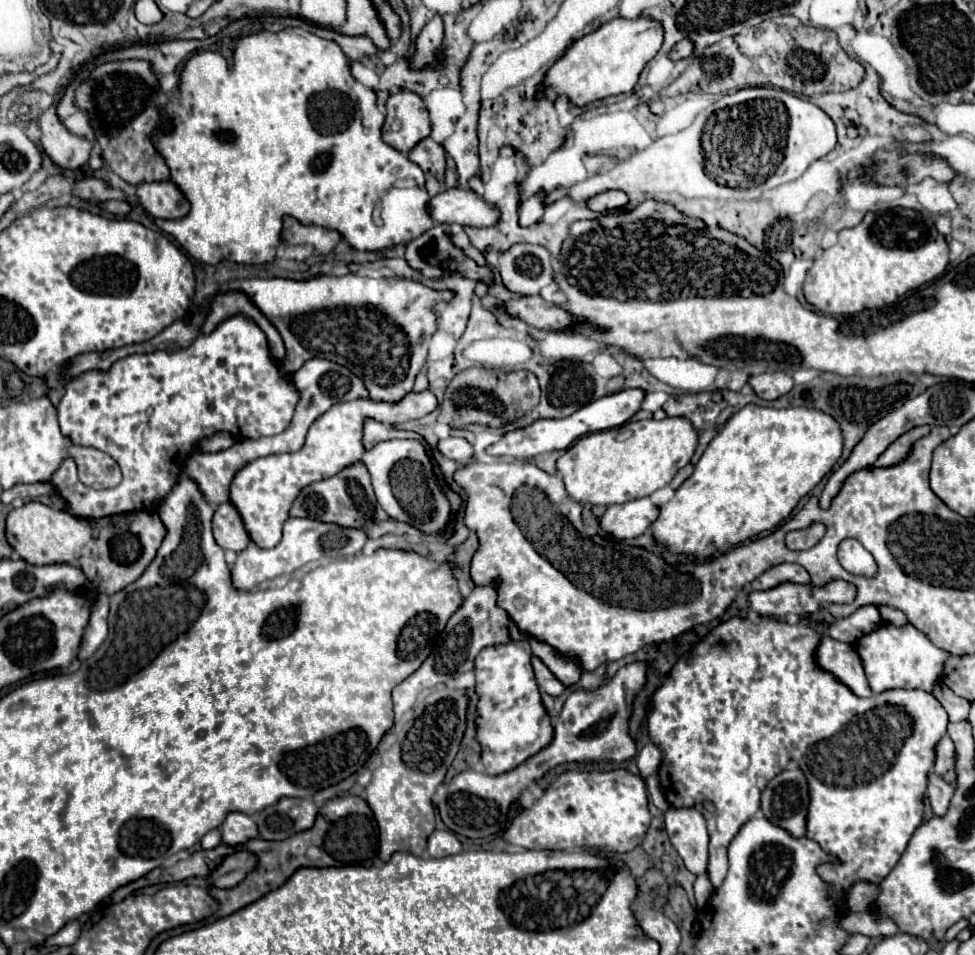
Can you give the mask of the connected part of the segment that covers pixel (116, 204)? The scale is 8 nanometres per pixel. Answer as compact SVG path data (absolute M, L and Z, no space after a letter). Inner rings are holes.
M109 200L109 202L103 202L101 208L107 210L107 212L111 212L111 214L115 214L115 216L125 216L125 214L131 210L131 206L129 206L127 202L123 202L123 200Z

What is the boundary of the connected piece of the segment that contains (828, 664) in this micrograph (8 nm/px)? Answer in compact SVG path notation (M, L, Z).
M823 636L815 650L815 662L821 670L829 672L841 684L845 684L855 696L871 694L865 672L861 668L861 660L857 652L853 652L853 646L833 640L831 636Z

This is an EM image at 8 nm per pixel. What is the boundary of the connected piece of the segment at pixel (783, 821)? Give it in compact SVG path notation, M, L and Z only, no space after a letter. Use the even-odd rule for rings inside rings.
M783 770L777 774L761 794L761 810L769 820L781 828L789 828L789 832L797 838L805 836L807 830L807 810L809 810L809 788L803 770Z

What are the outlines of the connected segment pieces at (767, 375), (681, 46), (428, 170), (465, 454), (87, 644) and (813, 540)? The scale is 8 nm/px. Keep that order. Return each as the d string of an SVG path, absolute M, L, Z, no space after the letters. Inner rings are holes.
M763 372L749 378L751 388L763 400L775 400L793 388L793 378L785 372Z
M681 40L681 42L677 42L675 46L673 46L673 52L669 54L669 58L671 60L681 60L681 58L687 58L687 56L691 56L693 54L693 42L691 40Z
M425 138L419 144L415 144L409 150L407 156L409 156L411 162L421 166L421 170L425 174L431 174L431 176L443 180L443 174L445 174L445 150L443 150L441 144L433 142L431 138Z
M445 438L445 440L439 440L437 442L437 450L449 458L449 460L455 460L459 464L465 464L469 460L473 460L473 446L465 440L465 438Z
M99 594L91 608L91 618L81 642L81 650L79 650L81 662L85 662L103 644L107 636L107 614L109 614L109 598L105 594Z
M815 522L803 530L795 530L795 532L787 532L785 536L785 546L789 550L807 550L811 546L815 546L825 534L825 526L821 522Z

